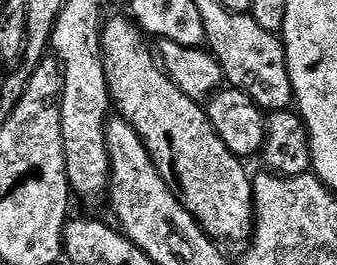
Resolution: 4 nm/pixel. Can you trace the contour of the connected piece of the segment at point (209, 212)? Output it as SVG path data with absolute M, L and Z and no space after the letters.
M126 16L115 17L103 27L103 66L105 79L111 92L111 99L118 116L128 121L141 135L145 147L155 158L155 165L165 183L175 192L176 197L193 215L193 219L203 228L203 232L216 243L228 241L231 245L250 242L255 223L255 199L253 181L247 177L247 169L240 158L233 156L229 147L221 143L213 123L207 118L206 108L178 89L161 68L153 49L146 45L145 34L134 20Z

